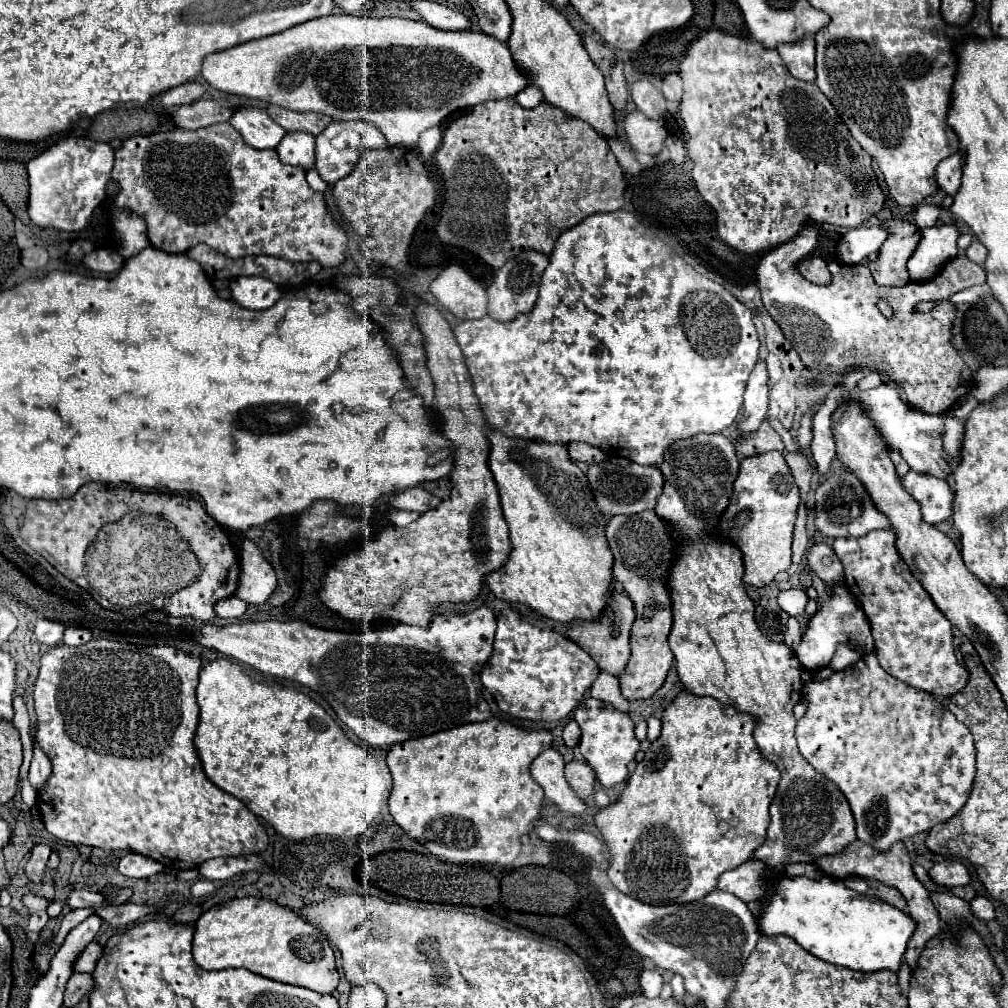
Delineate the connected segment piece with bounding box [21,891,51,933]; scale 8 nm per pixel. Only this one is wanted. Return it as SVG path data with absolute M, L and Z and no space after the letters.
M31 891L25 893L21 901L23 901L23 907L29 911L29 929L41 933L43 927L45 927L45 923L49 921L47 907L51 905L51 901L45 899L45 897L39 897L39 895L31 893Z

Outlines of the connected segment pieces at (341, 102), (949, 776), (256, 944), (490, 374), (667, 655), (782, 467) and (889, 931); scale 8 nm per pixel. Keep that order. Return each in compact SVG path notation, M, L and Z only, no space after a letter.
M327 15L327 17L319 17L319 19L311 19L307 23L301 23L297 27L291 27L283 33L275 33L263 39L255 39L255 41L247 41L243 45L225 49L221 53L213 53L203 61L203 71L201 77L217 91L223 93L231 93L231 95L241 95L241 97L251 97L251 99L261 99L265 103L271 105L279 105L291 111L315 111L315 113L325 113L335 121L355 121L355 119L363 119L371 125L375 125L387 139L387 143L391 147L407 147L413 149L417 145L417 137L433 127L433 125L441 125L441 121L451 115L457 109L467 109L467 107L475 107L479 103L485 103L489 99L505 99L505 97L513 97L517 91L521 91L523 87L527 87L527 79L523 75L519 75L519 71L515 69L515 61L509 53L509 47L481 31L441 31L431 27L425 21L411 21L411 19L399 19L399 17L383 17L383 19L375 19L375 17L355 17L355 15Z
M875 653L863 655L855 665L833 673L829 679L821 681L821 683L807 683L803 689L803 697L807 699L809 705L807 705L807 713L797 721L797 729L795 729L799 751L813 765L813 769L819 775L833 781L841 789L841 793L847 797L851 811L853 811L853 817L857 821L857 839L861 839L863 843L869 843L871 847L875 847L879 851L887 851L893 843L903 841L905 837L913 837L917 833L929 831L937 823L951 819L965 805L965 801L971 793L973 777L975 777L975 745L973 745L971 731L961 721L957 721L957 717L947 707L943 707L943 703L937 697L927 695L923 691L917 691L917 689L905 685L903 681L897 681L889 673L885 673L881 669Z
M263 897L231 899L203 913L195 923L193 957L203 969L243 967L267 979L299 985L323 995L335 991L339 983L335 955L327 937L295 909Z
M625 209L613 213L589 215L573 229L561 233L553 253L549 255L549 265L543 271L543 279L539 285L539 299L533 311L523 313L509 323L499 323L489 315L481 319L461 321L453 329L453 333L465 355L465 363L473 379L475 395L479 397L487 423L493 429L501 429L507 437L521 437L533 441L549 441L549 443L583 441L603 449L609 457L625 457L641 465L661 463L663 451L675 439L685 439L695 433L721 433L723 429L727 429L739 415L749 373L753 371L753 365L759 359L759 339L757 339L751 311L741 301L737 301L723 285L707 279L705 275L697 273L691 265L687 265L679 255L671 251L669 245L665 245L659 237L649 233L649 229L643 227L635 219L635 215Z
M653 511L611 517L605 529L605 537L613 553L613 577L625 587L635 603L637 613L637 619L631 627L631 659L625 667L625 673L619 677L621 691L627 701L649 699L663 685L673 663L673 653L667 645L667 635L673 623L671 599L663 579L673 561L675 543L669 537L667 525Z
M767 451L745 457L733 487L731 503L721 517L723 533L731 537L743 551L745 575L743 581L763 587L775 579L777 573L791 565L791 541L799 509L799 487L793 473L779 451Z
M779 873L769 883L769 891L769 901L761 905L755 917L761 937L791 937L811 955L855 971L899 971L907 941L915 929L913 919L903 911L875 895L861 895L847 889L841 881L829 877L807 879Z

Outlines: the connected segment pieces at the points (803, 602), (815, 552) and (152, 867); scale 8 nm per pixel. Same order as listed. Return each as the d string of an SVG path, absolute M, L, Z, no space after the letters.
M789 589L789 591L781 591L777 601L779 601L779 607L787 611L791 617L799 617L805 613L809 595L803 589Z
M813 545L807 553L809 567L817 573L817 577L829 587L839 587L843 585L843 565L837 561L833 549L829 545Z
M127 853L117 863L117 871L127 877L151 877L155 873L161 873L163 869L165 867L161 863L157 863L151 857L139 855L139 853Z

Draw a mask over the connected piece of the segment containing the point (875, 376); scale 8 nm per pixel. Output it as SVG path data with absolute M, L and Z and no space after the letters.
M866 371L865 376L857 384L858 388L861 390L867 390L882 384L880 374L875 371Z

